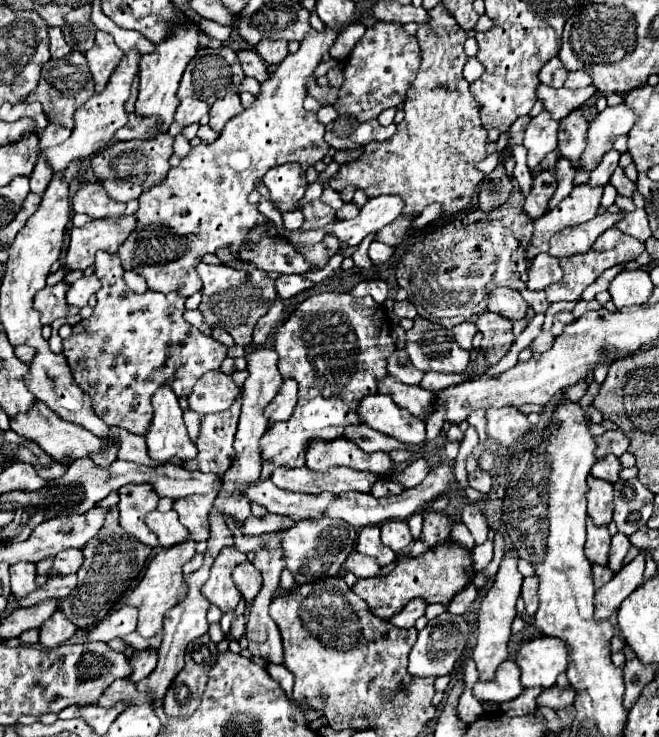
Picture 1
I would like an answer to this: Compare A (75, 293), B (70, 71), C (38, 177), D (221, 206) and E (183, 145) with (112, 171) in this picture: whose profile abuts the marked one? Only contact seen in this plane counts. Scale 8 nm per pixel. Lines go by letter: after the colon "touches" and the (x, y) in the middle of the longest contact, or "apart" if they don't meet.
A: apart
B: apart
C: apart
D: touches (155, 184)
E: touches (172, 145)

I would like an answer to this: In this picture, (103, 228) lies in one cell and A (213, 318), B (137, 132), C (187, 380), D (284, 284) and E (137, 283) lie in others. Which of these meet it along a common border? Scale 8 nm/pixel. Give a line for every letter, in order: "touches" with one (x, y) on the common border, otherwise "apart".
A: apart
B: apart
C: touches (100, 251)
D: apart
E: apart

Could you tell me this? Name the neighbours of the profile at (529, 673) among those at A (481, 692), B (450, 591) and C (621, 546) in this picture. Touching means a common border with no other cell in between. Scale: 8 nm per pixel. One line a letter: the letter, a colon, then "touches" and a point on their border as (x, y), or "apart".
A: touches (520, 671)
B: apart
C: apart

